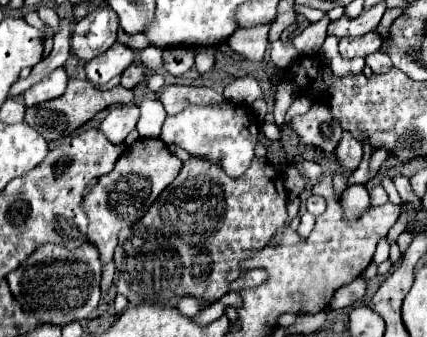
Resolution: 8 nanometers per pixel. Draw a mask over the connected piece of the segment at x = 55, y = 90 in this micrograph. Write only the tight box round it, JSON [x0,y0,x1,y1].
[23,68,67,106]

